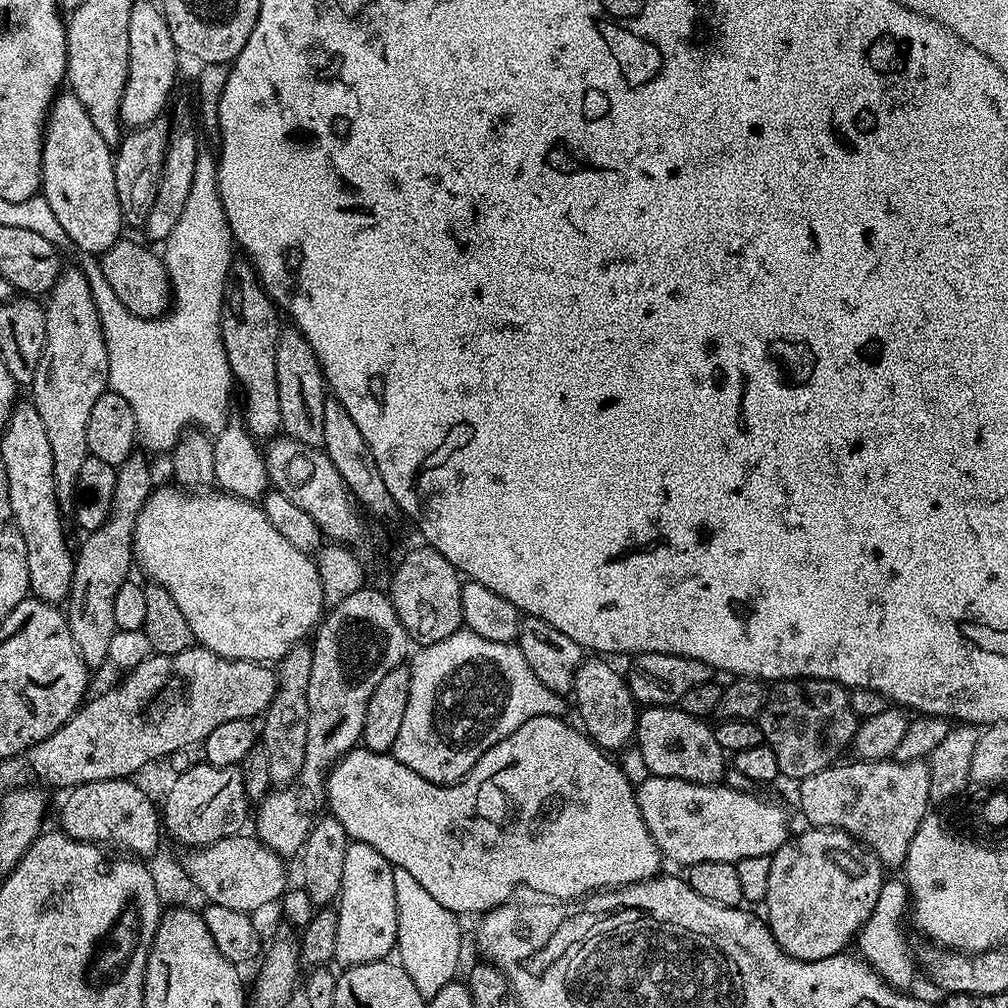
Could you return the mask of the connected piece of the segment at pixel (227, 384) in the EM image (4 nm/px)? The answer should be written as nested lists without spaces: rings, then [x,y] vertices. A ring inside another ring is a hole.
[[[201,150],[198,154],[198,162],[194,166],[194,182],[190,185],[190,195],[186,201],[186,207],[182,209],[182,215],[178,217],[178,222],[174,226],[174,230],[170,230],[168,237],[162,241],[162,259],[168,277],[172,283],[172,302],[167,312],[162,316],[157,316],[155,320],[147,320],[138,314],[130,314],[130,310],[126,310],[126,306],[122,306],[122,302],[116,300],[113,288],[106,286],[104,281],[97,281],[93,283],[90,288],[90,294],[94,298],[94,306],[100,315],[100,329],[104,331],[104,338],[108,341],[108,386],[111,391],[122,394],[122,398],[126,398],[126,402],[130,402],[130,406],[134,410],[134,418],[136,419],[136,431],[138,433],[138,440],[141,445],[149,453],[164,452],[164,454],[171,453],[176,446],[176,441],[184,435],[186,430],[203,430],[209,434],[220,432],[230,415],[228,409],[228,391],[233,391],[234,381],[232,378],[232,371],[228,365],[226,358],[226,350],[222,346],[222,326],[220,325],[220,315],[222,314],[222,294],[224,293],[224,283],[228,277],[228,268],[232,265],[234,259],[234,241],[232,239],[232,231],[226,222],[226,210],[222,210],[222,198],[218,194],[218,178],[216,177],[216,162],[217,157],[212,156],[207,150]]]

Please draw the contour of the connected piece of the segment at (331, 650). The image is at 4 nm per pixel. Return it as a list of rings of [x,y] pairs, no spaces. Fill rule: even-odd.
[[[371,586],[354,590],[342,602],[331,605],[314,639],[310,644],[310,718],[306,722],[306,758],[302,770],[291,784],[273,787],[259,801],[260,809],[254,812],[255,835],[281,858],[295,857],[304,847],[308,831],[325,807],[326,781],[332,765],[361,743],[370,694],[374,694],[385,674],[405,663],[410,647],[408,631],[394,610],[391,595]]]

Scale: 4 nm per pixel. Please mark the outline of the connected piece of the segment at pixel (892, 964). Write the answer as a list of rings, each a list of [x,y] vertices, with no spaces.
[[[896,877],[894,879],[885,879],[882,890],[878,894],[878,902],[870,914],[870,918],[860,928],[856,935],[856,947],[858,946],[859,955],[865,960],[865,963],[871,965],[873,971],[881,976],[881,979],[887,981],[893,988],[901,990],[911,989],[914,980],[914,966],[916,960],[914,954],[910,952],[908,942],[900,930],[892,930],[892,919],[898,919],[903,913],[907,913],[910,904],[908,895],[908,885],[903,879]]]

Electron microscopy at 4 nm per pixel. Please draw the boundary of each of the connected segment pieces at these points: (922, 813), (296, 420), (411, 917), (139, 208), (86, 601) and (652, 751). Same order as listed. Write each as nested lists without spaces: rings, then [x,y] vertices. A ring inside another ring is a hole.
[[[895,758],[853,759],[852,764],[844,763],[837,762],[831,768],[818,770],[818,774],[810,774],[805,780],[799,781],[801,814],[813,828],[842,828],[851,832],[860,843],[867,844],[876,853],[881,864],[903,865],[918,826],[930,812],[930,770],[927,763],[922,760],[902,762]]]
[[[288,326],[283,329],[278,338],[278,354],[274,358],[274,370],[278,378],[278,406],[282,410],[282,428],[292,440],[302,442],[308,448],[320,448],[323,445],[322,438],[322,410],[326,399],[326,385],[324,383],[324,371],[320,369],[318,358],[306,342],[306,338],[295,326]]]
[[[431,902],[398,906],[398,938],[395,951],[398,963],[410,974],[410,982],[418,986],[418,994],[430,998],[442,990],[442,986],[457,979],[456,967],[460,964],[460,924],[457,913]]]
[[[161,118],[141,128],[131,129],[115,149],[114,190],[118,190],[118,206],[129,229],[143,229],[146,214],[150,214],[150,206],[154,206],[154,194],[158,178],[162,174],[164,155],[168,149],[169,131],[169,121]]]
[[[136,450],[126,458],[126,462],[118,465],[114,482],[114,502],[110,506],[106,522],[102,522],[96,532],[87,533],[83,537],[85,540],[81,542],[80,549],[77,547],[74,552],[72,590],[66,601],[66,615],[74,646],[92,670],[108,664],[110,638],[114,638],[118,630],[114,622],[114,594],[118,594],[123,584],[129,583],[128,571],[133,571],[134,568],[134,526],[138,514],[144,509],[144,504],[154,491],[147,458],[149,459],[143,451]]]
[[[679,706],[644,708],[636,717],[634,746],[641,752],[651,775],[669,776],[695,784],[719,784],[726,776],[726,754],[714,739],[713,725],[708,723],[707,719],[686,714]]]

